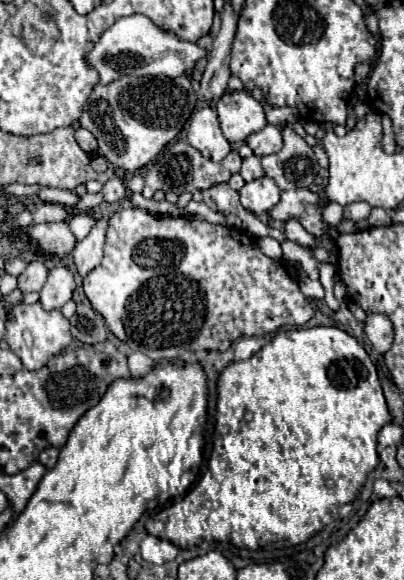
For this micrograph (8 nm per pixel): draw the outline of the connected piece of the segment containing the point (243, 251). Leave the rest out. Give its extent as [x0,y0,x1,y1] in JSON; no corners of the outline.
[84,208,314,362]

